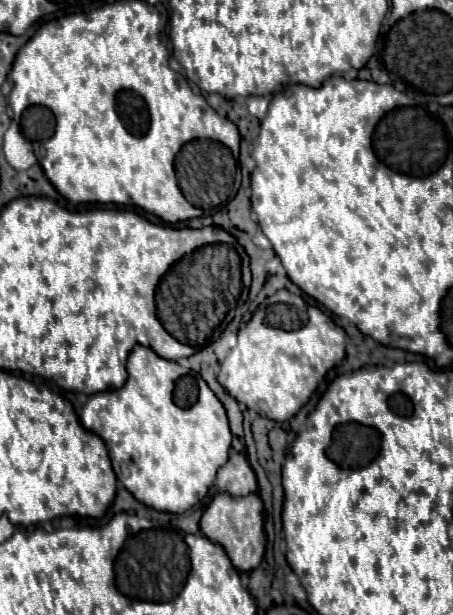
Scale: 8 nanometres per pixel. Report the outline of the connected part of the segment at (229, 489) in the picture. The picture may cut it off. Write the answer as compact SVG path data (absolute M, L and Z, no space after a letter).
M231 452L227 464L217 472L215 486L219 492L239 498L257 492L257 478L247 458L239 452Z

